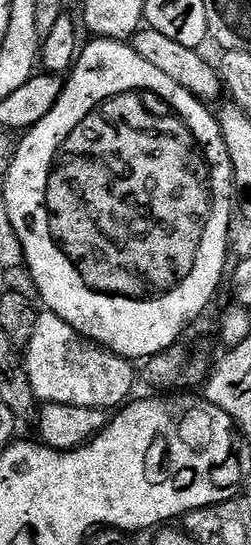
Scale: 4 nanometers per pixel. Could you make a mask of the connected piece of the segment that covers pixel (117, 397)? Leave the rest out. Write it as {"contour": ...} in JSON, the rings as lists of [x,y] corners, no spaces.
{"contour":[[[44,311],[37,316],[34,336],[26,346],[23,359],[37,402],[53,401],[112,411],[133,396],[132,388],[136,385],[133,362],[127,357],[119,357],[111,349],[103,349],[94,341],[88,341],[74,331],[66,319],[58,319],[58,315],[53,313]]]}

